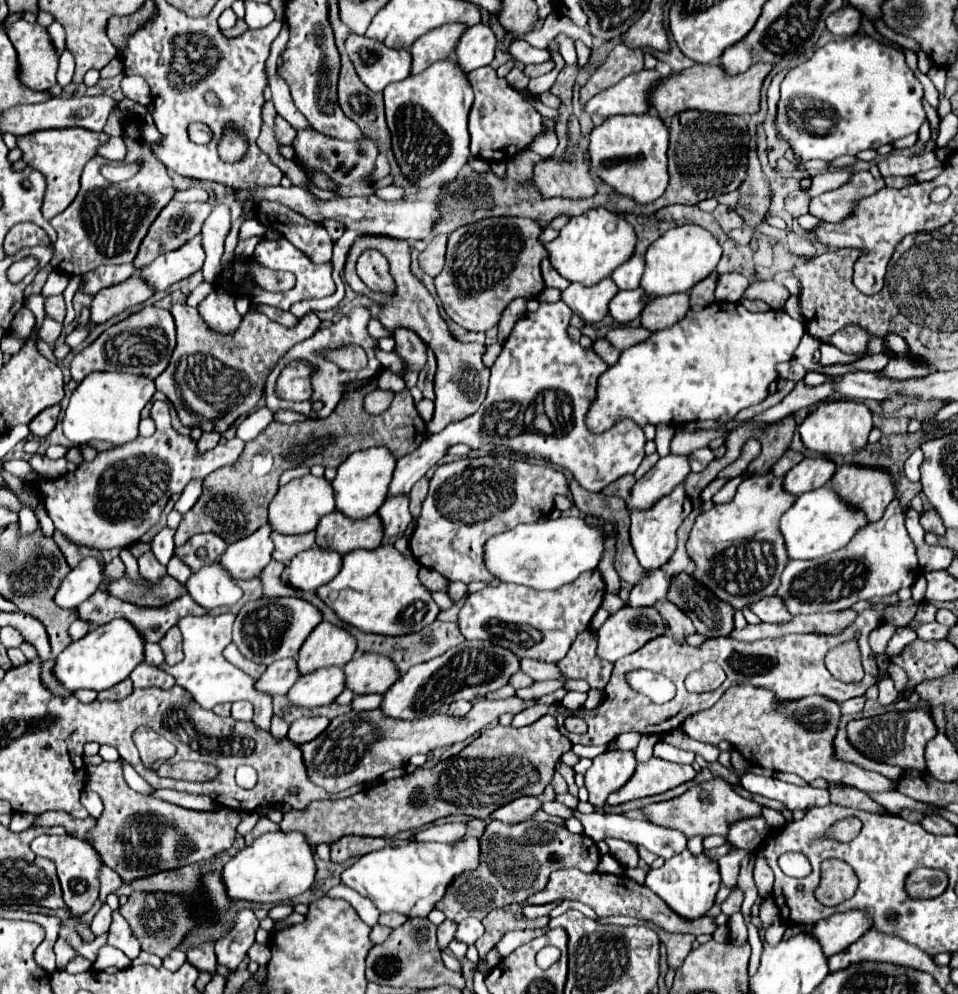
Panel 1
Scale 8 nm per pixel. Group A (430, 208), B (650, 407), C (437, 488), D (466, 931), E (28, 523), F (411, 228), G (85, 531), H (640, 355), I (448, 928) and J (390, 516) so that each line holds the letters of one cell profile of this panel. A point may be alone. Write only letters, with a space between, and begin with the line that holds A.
A F
B H
C
D
E
G
I
J

